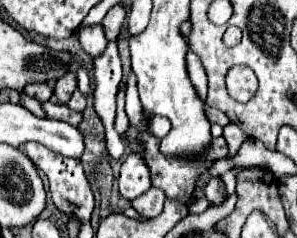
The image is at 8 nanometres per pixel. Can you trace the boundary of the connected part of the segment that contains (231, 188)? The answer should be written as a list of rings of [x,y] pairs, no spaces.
[[[234,167],[231,170],[227,171],[221,176],[222,181],[224,182],[226,189],[226,198],[235,192],[236,188],[236,173],[242,171],[243,167]]]

